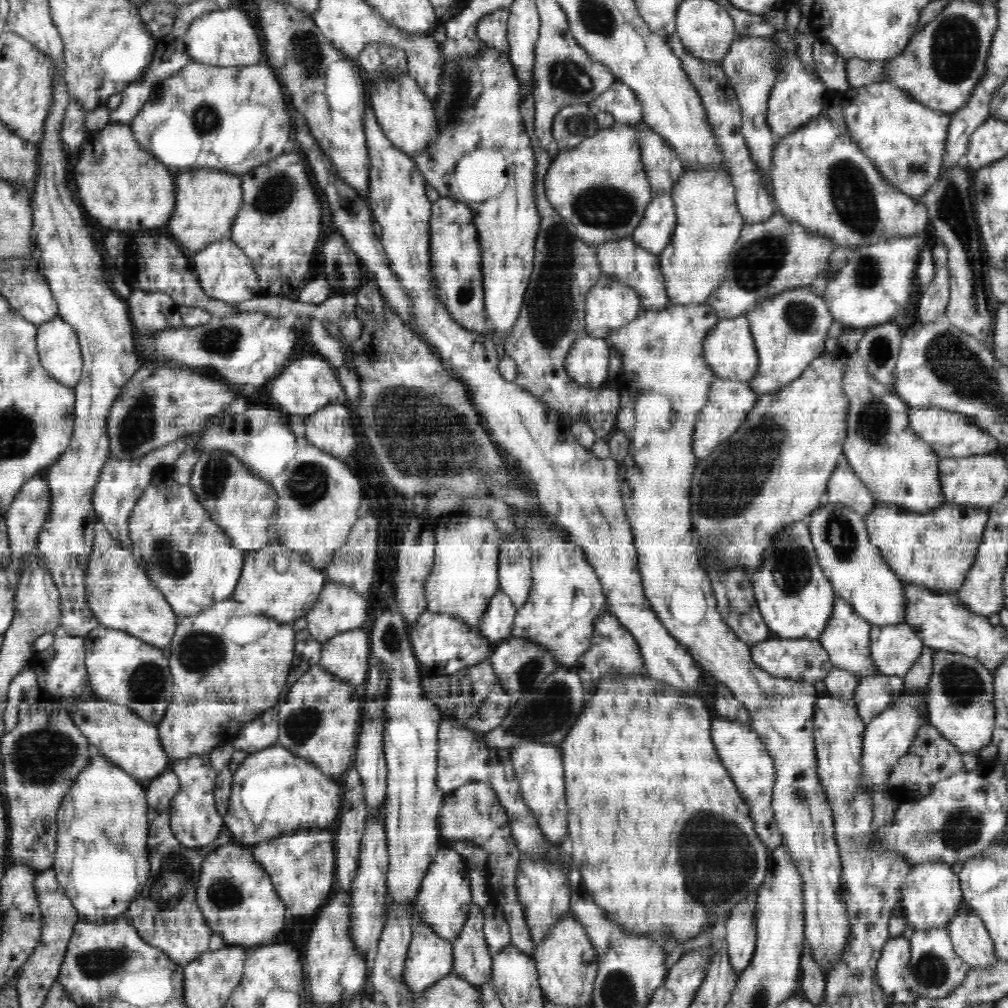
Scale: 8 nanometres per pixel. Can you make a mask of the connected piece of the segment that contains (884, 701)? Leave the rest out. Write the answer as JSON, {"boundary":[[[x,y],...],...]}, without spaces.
{"boundary":[[[878,674],[860,679],[852,698],[857,701],[858,712],[867,725],[904,694],[904,677]]]}

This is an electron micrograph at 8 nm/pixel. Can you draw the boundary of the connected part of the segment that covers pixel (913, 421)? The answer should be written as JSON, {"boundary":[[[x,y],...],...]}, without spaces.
{"boundary":[[[909,408],[909,426],[925,442],[928,442],[942,457],[965,457],[972,455],[994,454],[1001,443],[989,433],[971,424],[971,418],[960,412],[949,412],[942,408]]]}

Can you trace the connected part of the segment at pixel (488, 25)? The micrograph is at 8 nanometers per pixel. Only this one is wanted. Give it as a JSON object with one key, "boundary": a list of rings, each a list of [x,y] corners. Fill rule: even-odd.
{"boundary":[[[496,9],[478,22],[478,37],[488,47],[509,54],[509,42],[507,39],[507,23],[509,9]]]}

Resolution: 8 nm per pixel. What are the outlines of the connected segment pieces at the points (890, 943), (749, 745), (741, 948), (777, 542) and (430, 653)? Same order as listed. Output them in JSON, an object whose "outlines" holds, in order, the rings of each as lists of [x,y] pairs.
{"outlines":[[[[905,937],[887,940],[877,962],[877,982],[894,1003],[918,1000],[916,978],[910,968],[911,944]]],[[[714,716],[710,734],[722,764],[729,769],[734,784],[740,789],[741,796],[752,809],[752,819],[756,825],[757,835],[764,841],[765,846],[774,852],[774,848],[778,848],[781,844],[781,836],[771,804],[776,778],[773,757],[769,755],[758,732],[738,720],[728,719],[726,716]]],[[[754,892],[752,898],[746,898],[744,902],[737,904],[737,907],[730,912],[730,917],[726,920],[726,936],[727,951],[731,967],[738,973],[744,971],[753,959],[754,951],[757,944],[757,926],[755,925],[756,918],[756,898],[757,892]]],[[[793,521],[767,541],[762,565],[752,573],[758,608],[769,625],[770,634],[787,639],[818,639],[830,620],[835,592],[818,563],[817,549],[809,525]]],[[[426,610],[408,631],[415,659],[432,677],[454,674],[463,668],[487,660],[492,653],[491,643],[486,637],[480,638],[475,631],[468,630],[462,619],[451,615]]]]}

